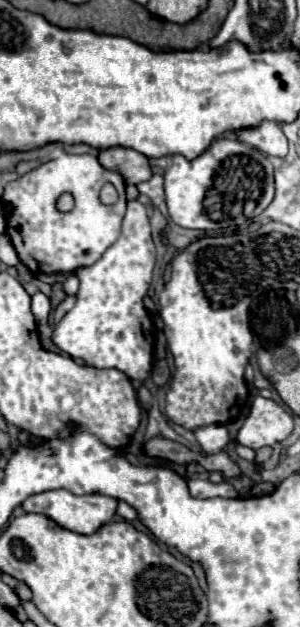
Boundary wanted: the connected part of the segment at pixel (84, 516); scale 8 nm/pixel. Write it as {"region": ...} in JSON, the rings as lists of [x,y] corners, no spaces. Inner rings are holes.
{"region":[[[47,490],[41,494],[33,494],[29,496],[21,506],[25,512],[37,512],[37,514],[45,514],[51,520],[55,520],[59,526],[79,532],[79,534],[93,534],[99,526],[107,524],[117,510],[117,498],[111,496],[103,496],[103,494],[71,494],[69,490]]]}

